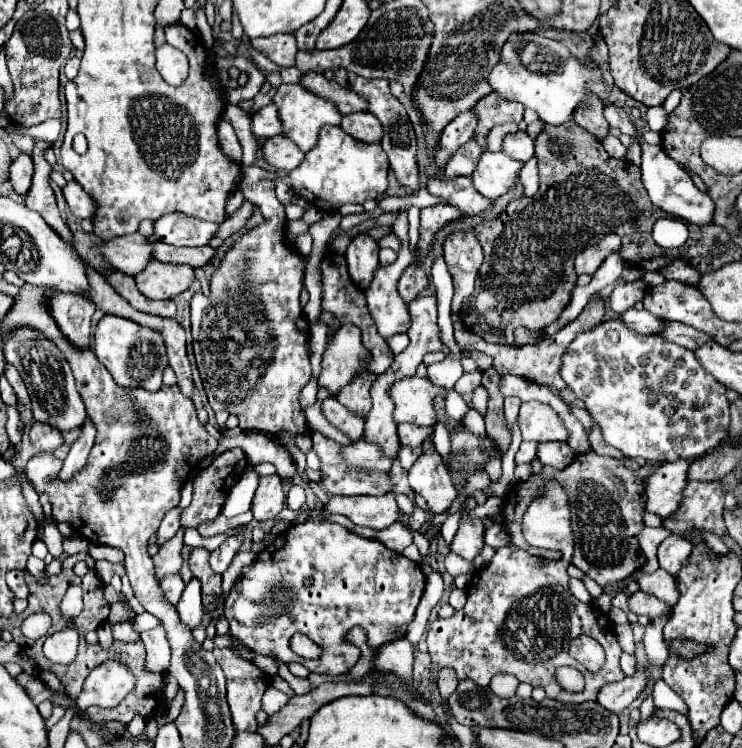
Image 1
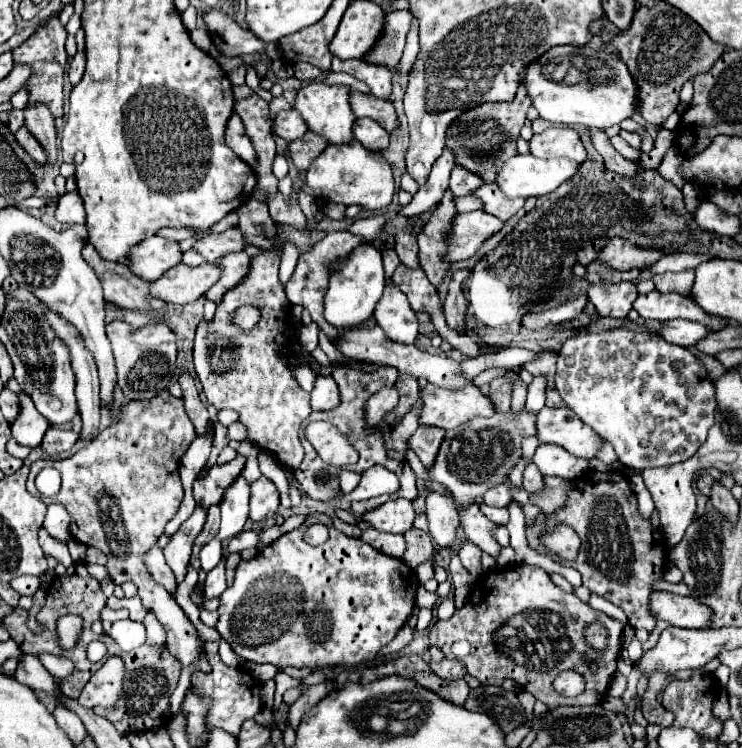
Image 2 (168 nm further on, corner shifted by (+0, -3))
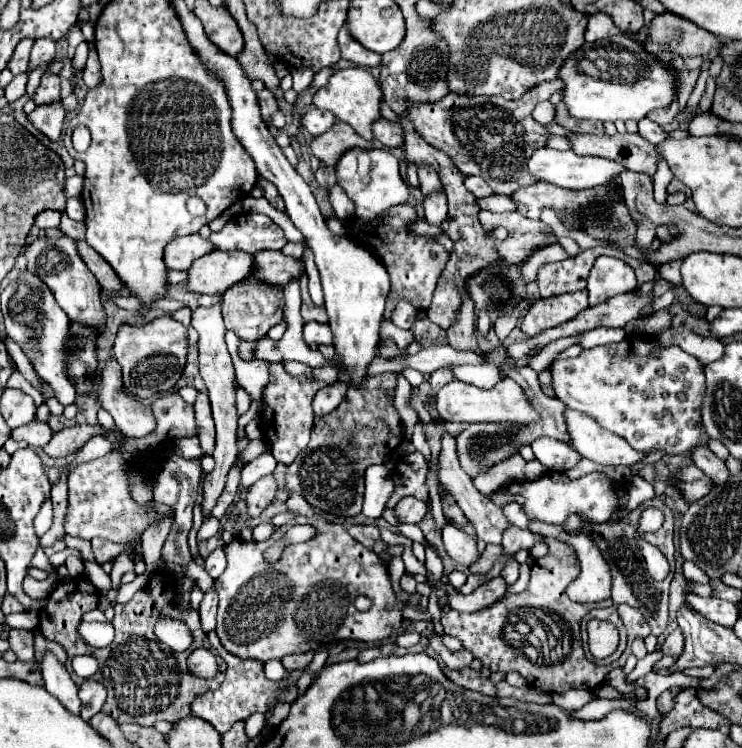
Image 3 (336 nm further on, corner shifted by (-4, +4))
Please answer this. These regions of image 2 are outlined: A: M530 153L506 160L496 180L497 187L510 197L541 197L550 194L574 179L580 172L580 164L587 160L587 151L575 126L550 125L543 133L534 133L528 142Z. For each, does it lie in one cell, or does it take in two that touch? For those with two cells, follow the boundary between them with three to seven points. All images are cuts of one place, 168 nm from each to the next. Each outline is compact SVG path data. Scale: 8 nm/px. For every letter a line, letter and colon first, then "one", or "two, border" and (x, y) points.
A: two, border (530, 153), (536, 157), (544, 158), (569, 157), (579, 164)

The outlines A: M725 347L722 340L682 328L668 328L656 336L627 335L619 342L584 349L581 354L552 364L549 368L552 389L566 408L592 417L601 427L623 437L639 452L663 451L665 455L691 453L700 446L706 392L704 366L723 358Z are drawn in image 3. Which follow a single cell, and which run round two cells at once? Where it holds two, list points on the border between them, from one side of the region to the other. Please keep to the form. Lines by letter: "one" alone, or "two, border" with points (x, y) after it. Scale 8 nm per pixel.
A: two, border (656, 336), (662, 344), (677, 343), (684, 350), (692, 354), (703, 366)

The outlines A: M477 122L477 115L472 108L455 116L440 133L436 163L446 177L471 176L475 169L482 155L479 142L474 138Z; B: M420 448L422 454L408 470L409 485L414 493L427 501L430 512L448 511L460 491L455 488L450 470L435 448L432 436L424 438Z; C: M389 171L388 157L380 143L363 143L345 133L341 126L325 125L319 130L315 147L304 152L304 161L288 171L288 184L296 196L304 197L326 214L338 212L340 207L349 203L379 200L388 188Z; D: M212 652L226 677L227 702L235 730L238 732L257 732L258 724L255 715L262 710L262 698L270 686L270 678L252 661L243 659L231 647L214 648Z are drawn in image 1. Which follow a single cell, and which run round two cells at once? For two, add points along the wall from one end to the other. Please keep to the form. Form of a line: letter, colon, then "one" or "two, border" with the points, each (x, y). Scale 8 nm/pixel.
A: two, border (473, 138), (469, 138), (461, 144), (447, 158), (443, 168)
B: one
C: one
D: one

